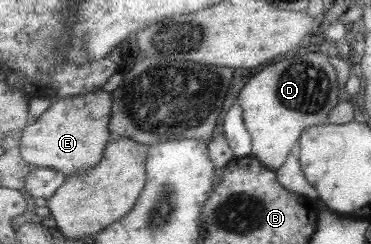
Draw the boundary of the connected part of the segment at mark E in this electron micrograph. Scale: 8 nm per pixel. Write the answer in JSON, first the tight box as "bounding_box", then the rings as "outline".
{"bounding_box":[22,93,114,178],"outline":[[[112,93],[75,95],[52,100],[47,112],[31,122],[22,136],[22,157],[34,168],[56,169],[67,178],[82,170],[91,170],[106,156],[106,150],[114,139],[110,129],[114,96]]]}

